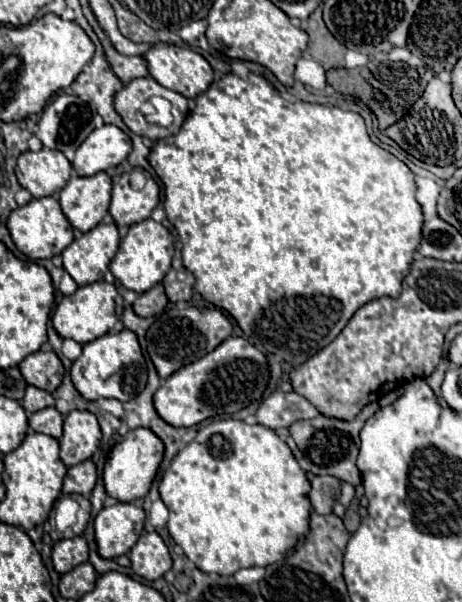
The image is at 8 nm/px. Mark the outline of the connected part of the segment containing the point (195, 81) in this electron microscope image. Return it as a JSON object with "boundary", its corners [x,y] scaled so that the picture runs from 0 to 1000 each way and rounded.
{"boundary":[[[340,73],[314,90],[314,100],[323,103],[323,123],[348,143],[413,166],[444,153],[465,130],[452,103],[409,80]]]}

